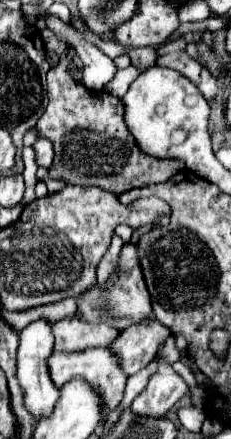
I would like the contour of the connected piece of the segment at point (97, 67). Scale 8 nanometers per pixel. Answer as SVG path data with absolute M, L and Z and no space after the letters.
M47 18L47 28L57 32L63 40L71 44L75 54L83 60L83 86L87 90L101 92L117 74L117 66L109 56L105 56L97 46L87 44L81 40L81 36L75 32L73 24L63 24L57 18Z

